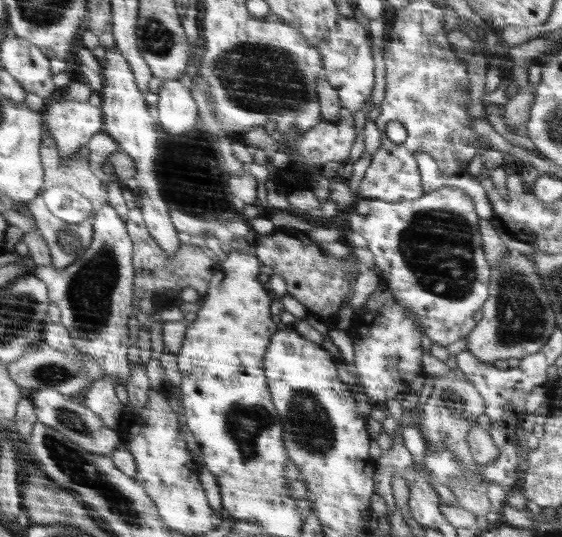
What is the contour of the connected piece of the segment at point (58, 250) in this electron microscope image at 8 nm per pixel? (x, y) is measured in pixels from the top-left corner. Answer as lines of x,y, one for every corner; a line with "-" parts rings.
40,197
27,203
27,210
33,215
36,226
43,235
54,267
67,268
88,250
93,239
91,219
78,224
65,223
45,210

